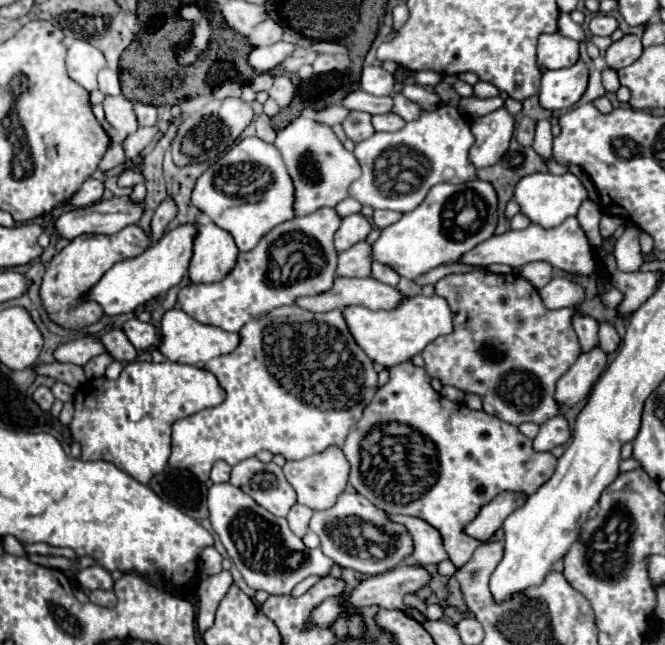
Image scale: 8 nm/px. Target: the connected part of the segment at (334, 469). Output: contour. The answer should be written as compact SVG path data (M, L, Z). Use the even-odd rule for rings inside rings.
M328 446L324 452L318 452L314 456L308 456L302 460L288 460L284 464L284 474L298 494L298 504L304 504L312 510L328 510L336 504L336 498L346 490L350 464L344 458L342 448Z

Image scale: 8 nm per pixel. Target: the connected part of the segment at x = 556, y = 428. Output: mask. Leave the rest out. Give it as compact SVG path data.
M556 416L540 426L540 434L534 438L534 450L550 452L556 446L562 446L570 440L570 426L564 416Z

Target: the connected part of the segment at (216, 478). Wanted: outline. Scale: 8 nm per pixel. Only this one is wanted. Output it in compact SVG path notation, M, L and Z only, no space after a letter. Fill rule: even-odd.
M218 460L210 472L210 480L212 482L228 482L230 478L230 464L226 464L224 460Z

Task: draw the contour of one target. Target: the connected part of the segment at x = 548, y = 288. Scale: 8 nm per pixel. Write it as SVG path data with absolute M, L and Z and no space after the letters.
M552 278L544 288L538 290L542 304L546 308L568 308L568 306L578 306L584 298L584 290L566 280L566 278Z

